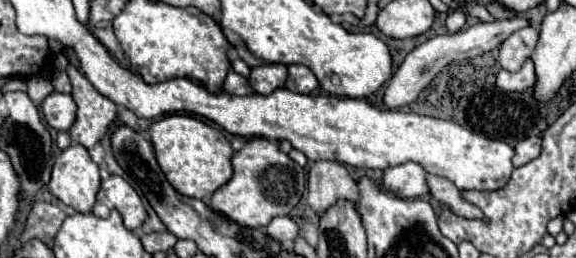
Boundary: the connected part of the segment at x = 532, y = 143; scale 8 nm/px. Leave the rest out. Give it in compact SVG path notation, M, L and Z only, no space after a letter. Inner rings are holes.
M529 137L517 143L515 147L515 157L513 157L513 165L521 167L533 159L537 159L541 153L541 137Z

